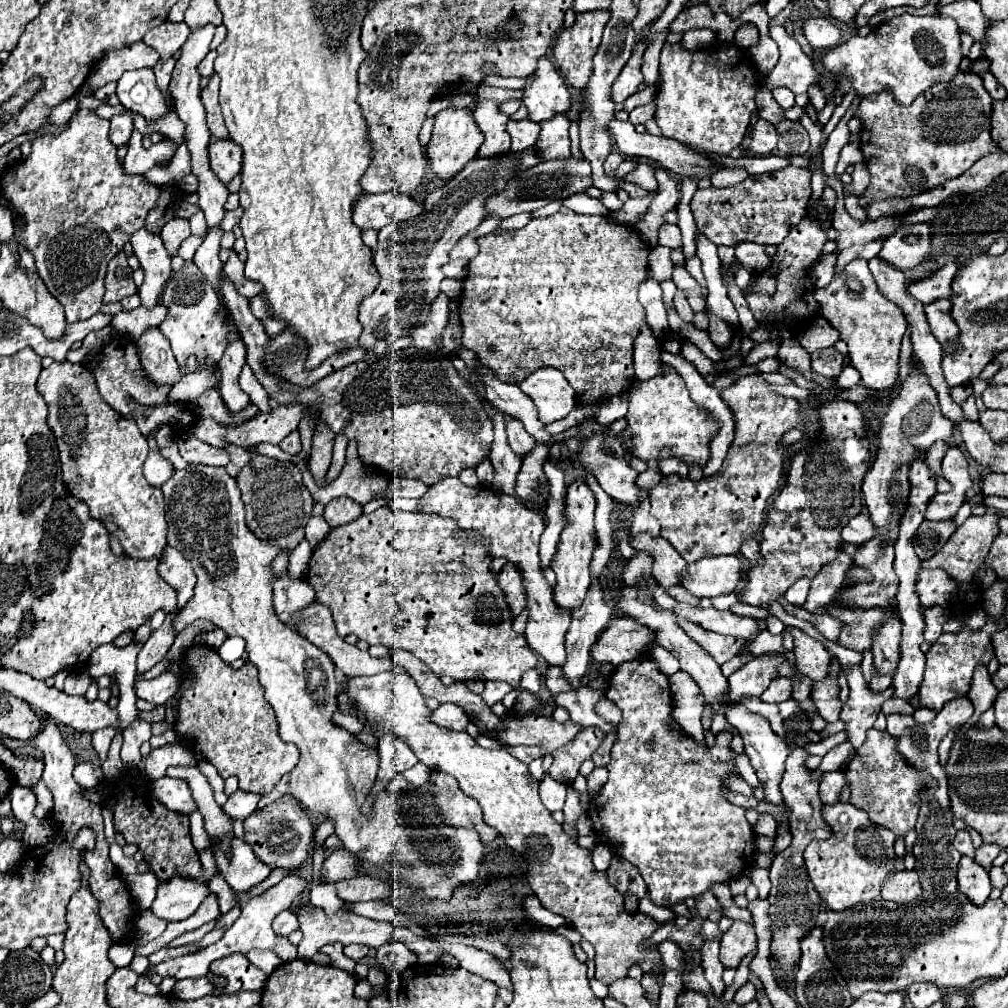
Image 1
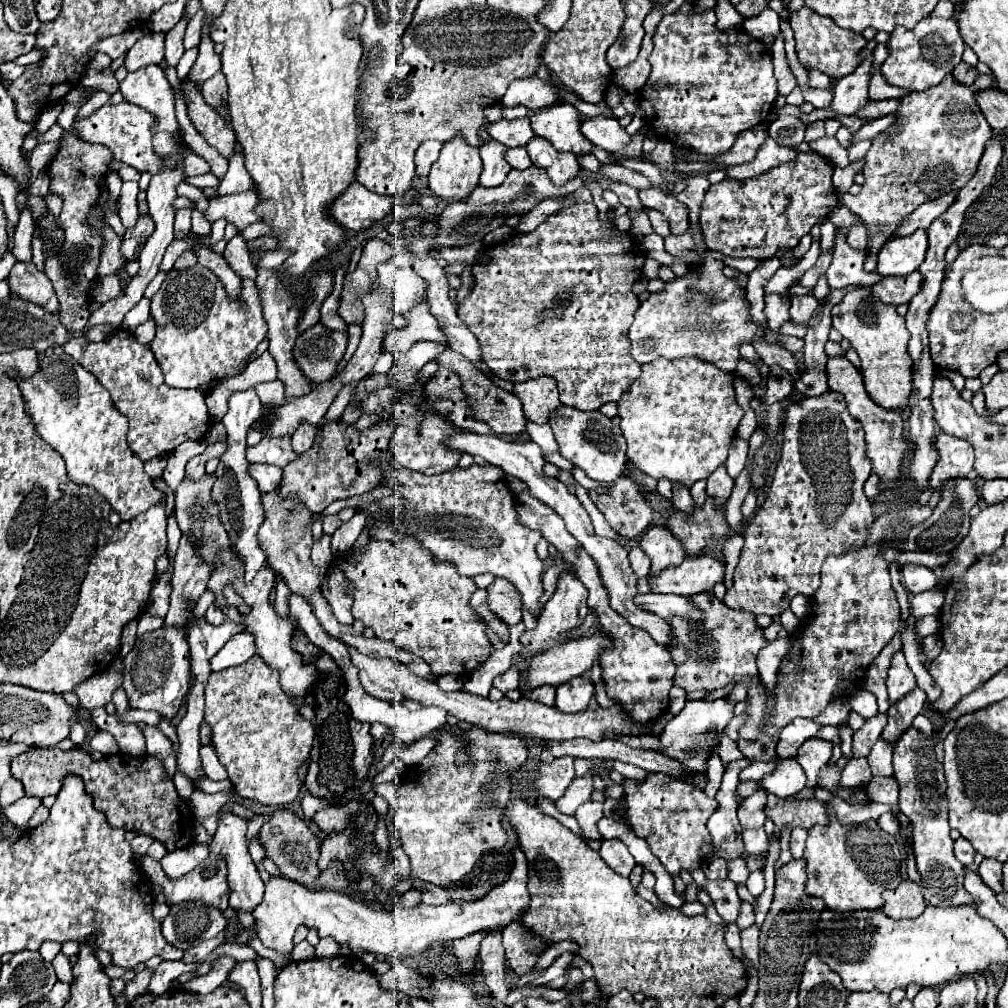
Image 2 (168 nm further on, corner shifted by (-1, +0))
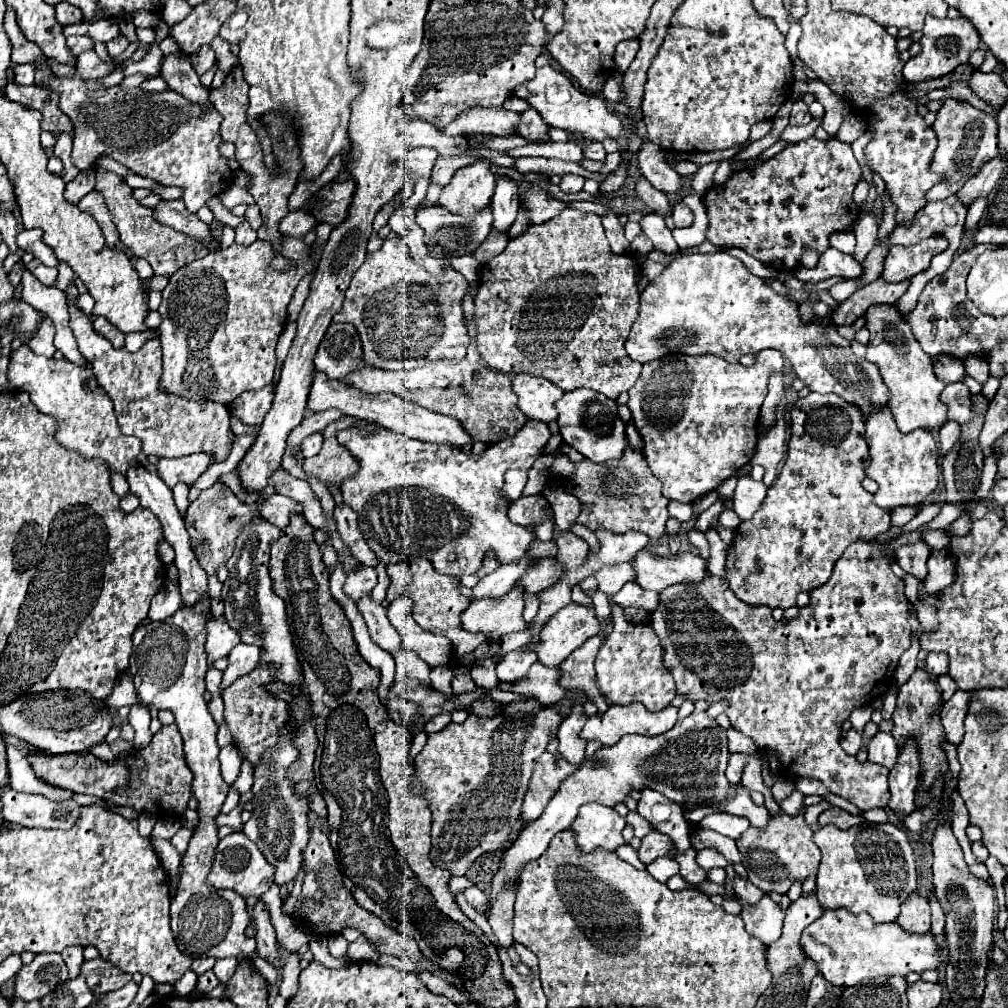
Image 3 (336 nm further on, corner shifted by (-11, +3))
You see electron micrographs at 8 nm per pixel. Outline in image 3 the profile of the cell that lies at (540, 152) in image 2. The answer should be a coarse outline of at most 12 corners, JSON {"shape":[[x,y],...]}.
{"shape":[[578,175],[574,181],[562,181],[560,189],[564,193],[580,193],[584,187],[584,177]]}

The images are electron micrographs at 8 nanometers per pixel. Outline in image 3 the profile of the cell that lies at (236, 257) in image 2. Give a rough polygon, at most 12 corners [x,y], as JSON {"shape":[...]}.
{"shape":[[244,219],[236,227],[236,243],[250,245],[258,239]]}

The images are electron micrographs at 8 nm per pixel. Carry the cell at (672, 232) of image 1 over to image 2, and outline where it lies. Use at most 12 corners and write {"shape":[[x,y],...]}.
{"shape":[[650,210],[650,222],[658,236],[668,238],[670,226],[668,220],[656,212]]}

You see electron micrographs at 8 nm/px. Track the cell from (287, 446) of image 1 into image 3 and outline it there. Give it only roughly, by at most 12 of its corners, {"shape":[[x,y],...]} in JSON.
{"shape":[[322,433],[302,441],[302,455],[314,457],[322,447]]}

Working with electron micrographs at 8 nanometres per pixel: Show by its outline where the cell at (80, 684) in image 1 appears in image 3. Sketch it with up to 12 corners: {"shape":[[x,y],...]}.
{"shape":[[128,673],[118,677],[106,705],[136,705],[138,693]]}

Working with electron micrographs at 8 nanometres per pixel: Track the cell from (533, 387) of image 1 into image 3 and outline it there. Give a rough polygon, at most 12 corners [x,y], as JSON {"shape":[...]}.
{"shape":[[514,375],[512,391],[528,419],[558,417],[564,391],[544,377]]}

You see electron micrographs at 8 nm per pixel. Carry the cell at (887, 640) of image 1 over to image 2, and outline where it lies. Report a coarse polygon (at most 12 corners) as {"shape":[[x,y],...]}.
{"shape":[[904,652],[892,656],[888,670],[890,702],[900,700],[916,688]]}

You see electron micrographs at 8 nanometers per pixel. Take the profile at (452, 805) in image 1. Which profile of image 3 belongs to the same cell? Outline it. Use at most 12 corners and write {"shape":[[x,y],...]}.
{"shape":[[556,709],[448,723],[416,755],[434,865],[508,847]]}

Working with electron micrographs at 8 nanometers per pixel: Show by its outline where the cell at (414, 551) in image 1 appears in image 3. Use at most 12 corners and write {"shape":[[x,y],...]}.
{"shape":[[424,557],[390,565],[386,599],[414,599],[422,629],[448,637],[458,659],[486,641],[460,625],[470,605],[458,577]]}

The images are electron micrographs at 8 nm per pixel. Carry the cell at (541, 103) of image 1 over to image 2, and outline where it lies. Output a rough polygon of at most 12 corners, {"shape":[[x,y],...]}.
{"shape":[[568,102],[532,112],[536,136],[562,152],[588,154],[580,114]]}

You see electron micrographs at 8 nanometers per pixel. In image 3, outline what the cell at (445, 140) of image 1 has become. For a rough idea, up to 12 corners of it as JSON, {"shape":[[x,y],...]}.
{"shape":[[490,161],[456,171],[440,205],[474,217],[490,205]]}

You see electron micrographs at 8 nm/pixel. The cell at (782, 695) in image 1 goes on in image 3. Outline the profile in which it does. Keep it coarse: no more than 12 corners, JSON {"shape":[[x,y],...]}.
{"shape":[[728,729],[730,753],[754,753],[750,737]]}

